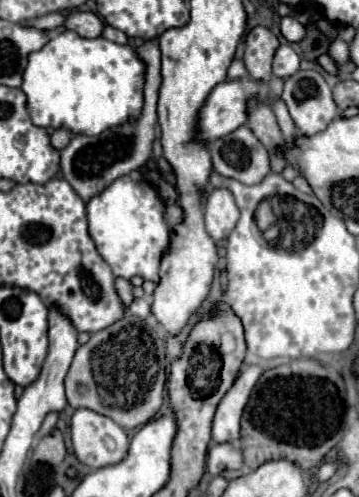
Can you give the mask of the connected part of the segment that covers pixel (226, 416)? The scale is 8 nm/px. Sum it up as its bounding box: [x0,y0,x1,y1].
[211,365,263,443]

